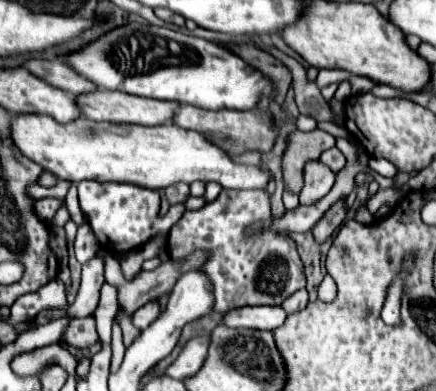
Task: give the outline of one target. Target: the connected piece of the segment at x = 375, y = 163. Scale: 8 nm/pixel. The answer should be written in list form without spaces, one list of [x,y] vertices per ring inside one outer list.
[[[370,158],[370,160],[368,160],[368,166],[370,166],[372,170],[376,170],[380,176],[386,176],[386,178],[394,178],[394,176],[398,174],[396,166],[394,166],[392,162],[384,160],[384,158]]]

